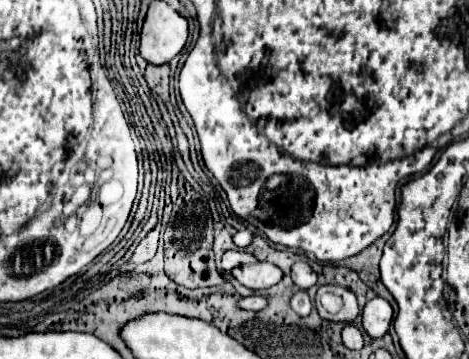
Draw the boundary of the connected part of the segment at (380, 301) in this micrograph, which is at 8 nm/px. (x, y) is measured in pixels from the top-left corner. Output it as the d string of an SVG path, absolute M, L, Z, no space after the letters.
M375 296L375 298L371 298L365 304L361 316L363 316L363 328L365 328L365 332L371 338L381 338L389 330L389 326L391 326L393 308L391 308L391 304L385 298Z

